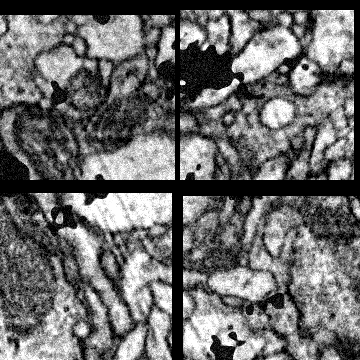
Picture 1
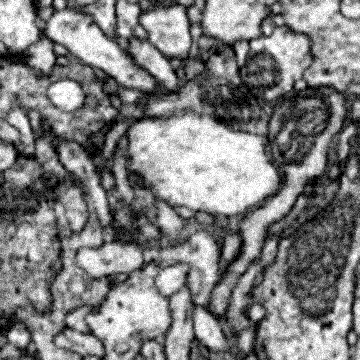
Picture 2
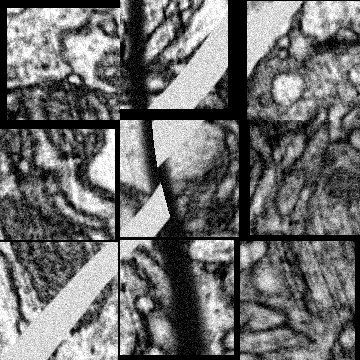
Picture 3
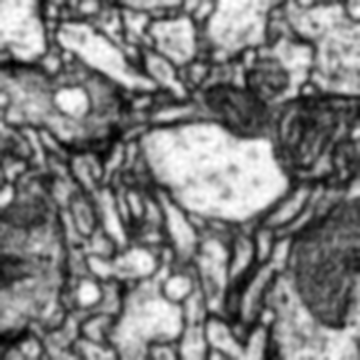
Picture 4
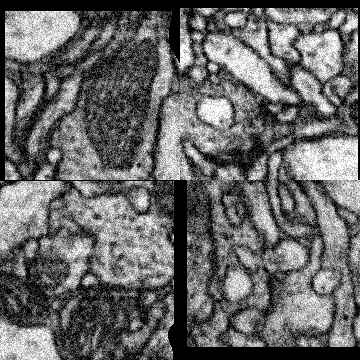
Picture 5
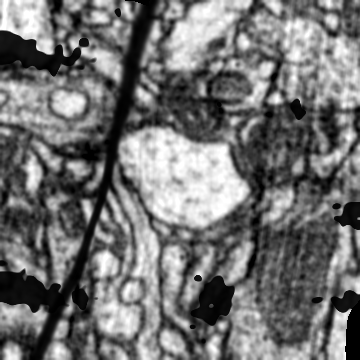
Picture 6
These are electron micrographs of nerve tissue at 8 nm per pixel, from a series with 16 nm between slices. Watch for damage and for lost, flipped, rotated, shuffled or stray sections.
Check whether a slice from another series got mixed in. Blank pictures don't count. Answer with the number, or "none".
none

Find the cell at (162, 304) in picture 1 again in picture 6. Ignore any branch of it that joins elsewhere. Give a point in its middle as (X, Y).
(132, 291)

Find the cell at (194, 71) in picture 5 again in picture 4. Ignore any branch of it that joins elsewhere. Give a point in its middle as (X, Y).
(51, 65)

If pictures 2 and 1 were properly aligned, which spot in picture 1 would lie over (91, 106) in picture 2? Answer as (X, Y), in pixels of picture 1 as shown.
(252, 123)

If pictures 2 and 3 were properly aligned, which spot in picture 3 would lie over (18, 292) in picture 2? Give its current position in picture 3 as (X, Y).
(342, 287)

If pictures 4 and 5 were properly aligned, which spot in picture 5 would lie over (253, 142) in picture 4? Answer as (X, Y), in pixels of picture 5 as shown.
(33, 332)

